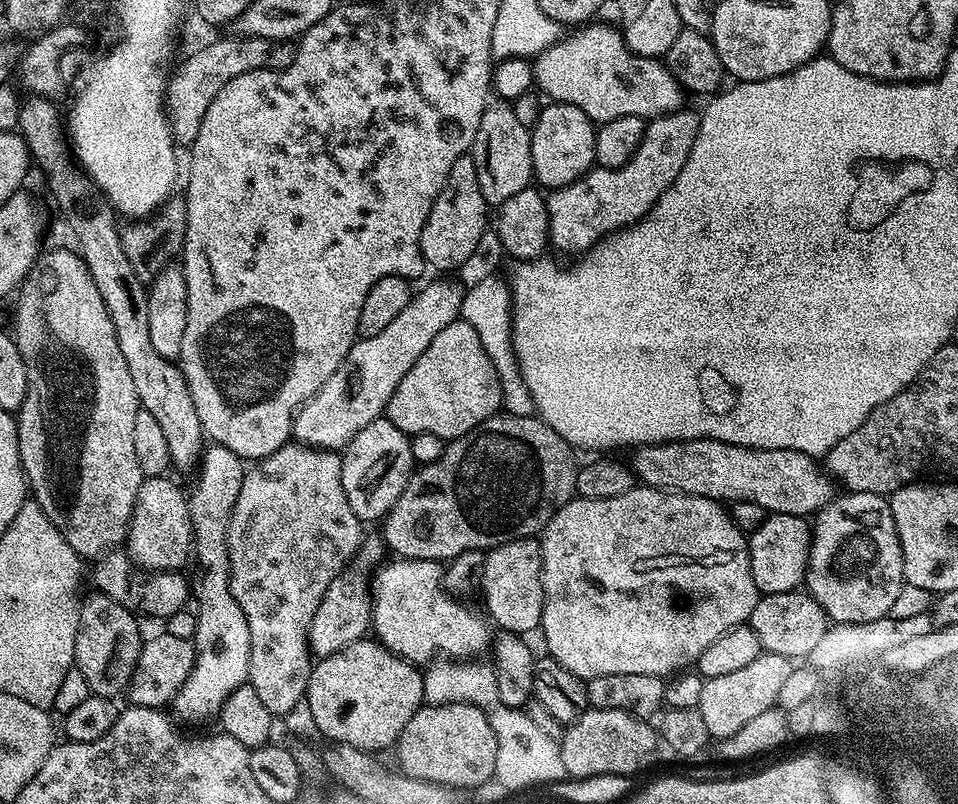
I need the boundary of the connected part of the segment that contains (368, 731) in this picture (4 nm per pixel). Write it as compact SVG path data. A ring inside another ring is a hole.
M365 638L338 650L338 654L330 654L313 663L306 699L310 702L310 711L314 713L316 730L321 737L329 736L329 741L358 749L388 748L399 741L406 722L410 722L425 703L424 678L417 665L396 656L375 639Z

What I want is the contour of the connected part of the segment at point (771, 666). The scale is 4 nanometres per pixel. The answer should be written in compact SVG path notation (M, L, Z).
M764 652L743 670L726 674L723 678L705 680L699 710L710 736L719 738L734 734L742 730L742 726L746 726L750 718L758 718L758 714L777 707L781 687L785 685L786 678L789 678L793 669L794 664L789 657Z

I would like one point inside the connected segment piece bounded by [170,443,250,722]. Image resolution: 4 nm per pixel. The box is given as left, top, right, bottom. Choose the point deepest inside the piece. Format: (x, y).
(222, 639)

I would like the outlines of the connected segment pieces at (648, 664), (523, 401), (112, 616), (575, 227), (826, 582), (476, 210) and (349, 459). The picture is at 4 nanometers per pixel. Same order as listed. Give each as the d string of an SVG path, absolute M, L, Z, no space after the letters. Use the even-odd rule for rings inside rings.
M637 486L626 494L618 494L618 498L569 500L552 515L552 520L544 527L540 540L540 557L544 567L544 613L540 619L540 628L544 632L544 644L548 647L547 655L585 682L602 674L650 674L667 677L669 674L679 673L695 665L698 654L702 654L702 650L706 650L706 646L710 646L714 638L745 623L762 595L754 586L754 574L750 574L745 533L732 520L725 505L718 500L663 488Z
M495 274L465 291L459 319L465 320L470 326L474 326L474 330L478 330L478 338L482 338L486 354L490 362L494 362L494 370L500 375L504 395L503 411L509 416L531 416L536 412L536 407L531 394L526 390L520 364L516 361L516 352L512 349L512 290L507 279L499 278Z
M98 591L90 594L81 599L73 665L84 676L93 695L116 698L127 689L143 648L139 619L135 613L114 602L108 595Z
M688 111L667 112L665 116L651 117L638 150L634 150L630 162L621 168L596 166L565 188L555 189L546 200L551 247L556 247L560 252L583 254L605 236L637 224L660 201L678 174L682 174L682 166L686 166L686 158L690 158L700 118L695 111Z
M848 492L837 495L829 504L815 513L811 525L812 545L808 551L806 591L822 606L829 621L836 624L870 623L888 616L904 579L904 559L891 503L885 497L869 492Z
M464 155L450 166L450 174L434 202L430 214L422 226L420 255L423 263L432 268L459 270L466 258L474 251L479 238L489 227L490 206L478 186L478 170L474 170L471 155Z
M381 418L370 422L370 426L362 426L362 430L358 430L358 434L354 434L354 438L342 449L342 490L346 490L346 502L350 502L350 510L354 510L362 522L383 521L394 502L398 502L402 490L406 490L414 471L411 443L413 441L407 432L398 430L398 426L394 426L394 422L387 418Z

